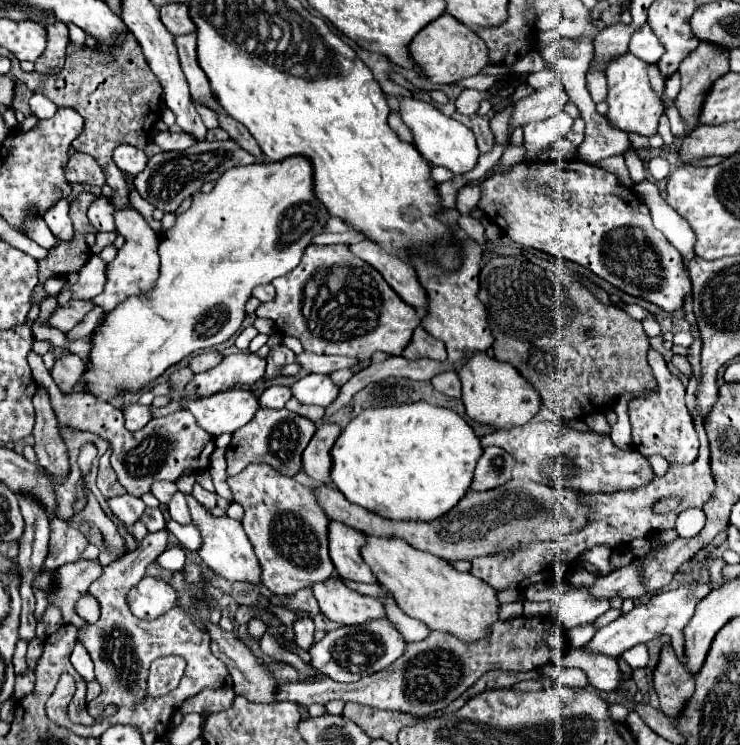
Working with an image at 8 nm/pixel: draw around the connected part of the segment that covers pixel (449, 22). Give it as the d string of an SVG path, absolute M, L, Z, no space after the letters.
M445 14L425 26L417 38L409 44L409 58L419 70L419 76L427 78L433 84L455 84L463 78L479 74L485 66L489 66L489 56L485 50L485 42L477 34L473 34L469 28L465 28L461 22L457 22L451 14Z

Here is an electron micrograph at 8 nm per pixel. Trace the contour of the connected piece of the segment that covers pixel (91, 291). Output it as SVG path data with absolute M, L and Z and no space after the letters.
M91 256L81 268L81 278L73 286L75 300L91 300L105 288L105 266L107 262L99 256Z

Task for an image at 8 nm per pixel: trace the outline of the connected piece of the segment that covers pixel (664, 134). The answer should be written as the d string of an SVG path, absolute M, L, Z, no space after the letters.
M665 114L659 119L657 133L665 140L665 144L673 144L673 138L675 138L675 136L671 134L669 120Z

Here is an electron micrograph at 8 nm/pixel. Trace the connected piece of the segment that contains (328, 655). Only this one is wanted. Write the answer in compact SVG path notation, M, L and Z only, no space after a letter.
M381 618L359 626L341 626L337 630L331 630L317 644L313 644L313 648L309 648L309 654L311 666L315 670L323 672L327 678L335 682L349 684L391 666L391 662L395 662L401 656L405 646L407 642L401 638L395 626L387 618Z

